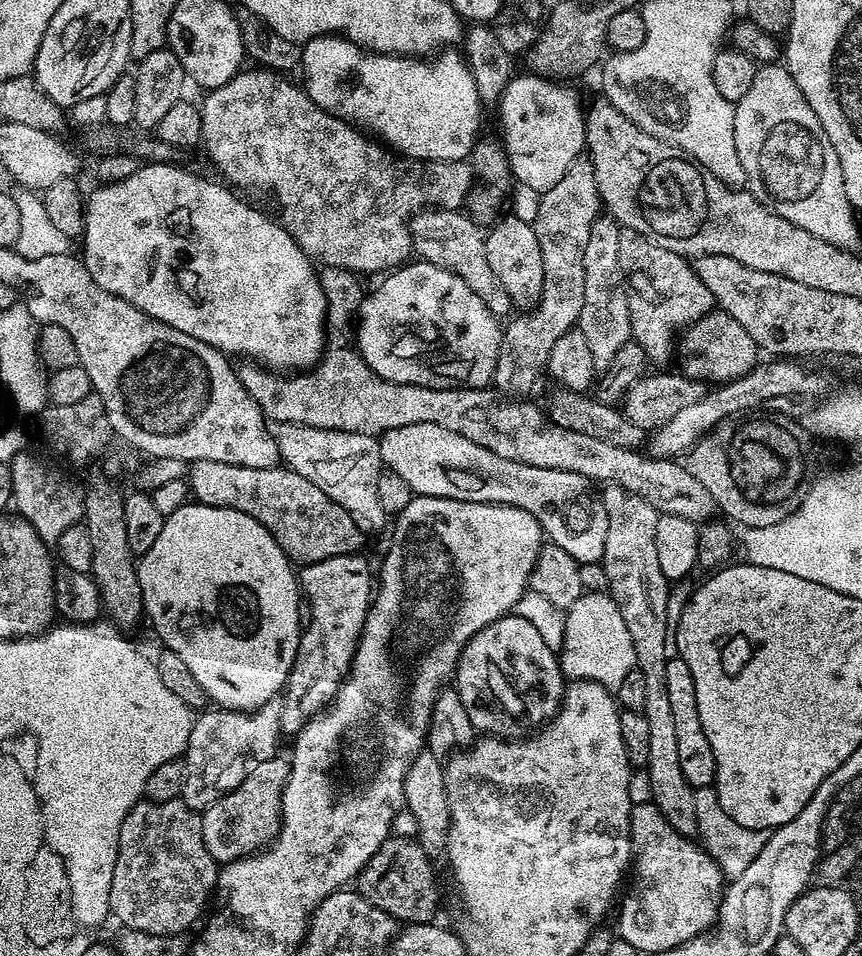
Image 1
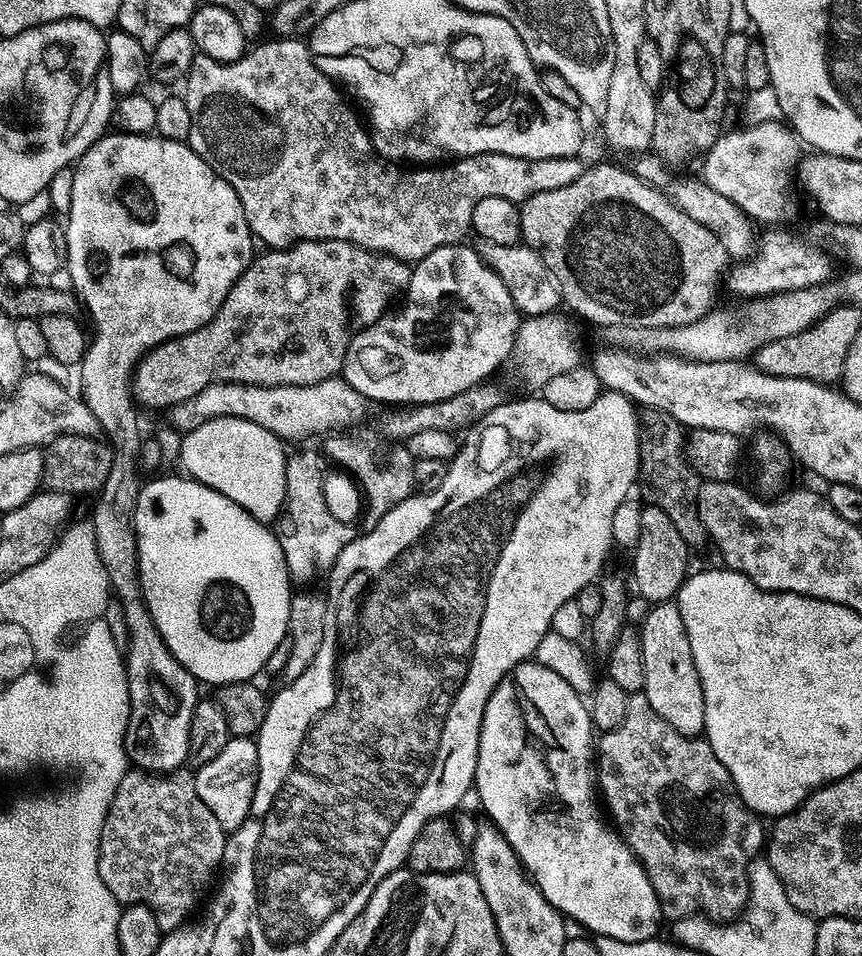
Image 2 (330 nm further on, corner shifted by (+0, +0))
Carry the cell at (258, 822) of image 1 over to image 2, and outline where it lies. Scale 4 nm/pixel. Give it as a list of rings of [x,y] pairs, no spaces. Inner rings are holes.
[[[233,736],[222,746],[222,754],[211,762],[199,765],[195,769],[198,798],[206,802],[210,814],[218,818],[218,826],[222,826],[225,834],[237,832],[246,822],[250,814],[250,806],[254,802],[254,790],[258,778],[258,750],[255,739],[247,736]]]

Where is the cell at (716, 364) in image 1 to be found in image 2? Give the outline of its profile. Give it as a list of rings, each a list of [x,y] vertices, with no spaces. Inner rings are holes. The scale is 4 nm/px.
[[[596,164],[585,167],[584,172],[574,178],[574,182],[561,186],[559,190],[542,190],[542,194],[534,194],[530,199],[520,205],[520,233],[527,247],[539,252],[540,257],[546,262],[550,274],[560,287],[560,299],[565,305],[569,304],[578,315],[592,324],[629,324],[632,330],[641,328],[673,328],[694,322],[702,318],[707,312],[713,311],[717,303],[716,291],[722,288],[722,281],[726,276],[726,269],[730,264],[728,251],[718,242],[718,238],[702,222],[694,222],[690,214],[677,206],[661,189],[647,184],[638,178],[635,171],[619,168],[616,164]]]

